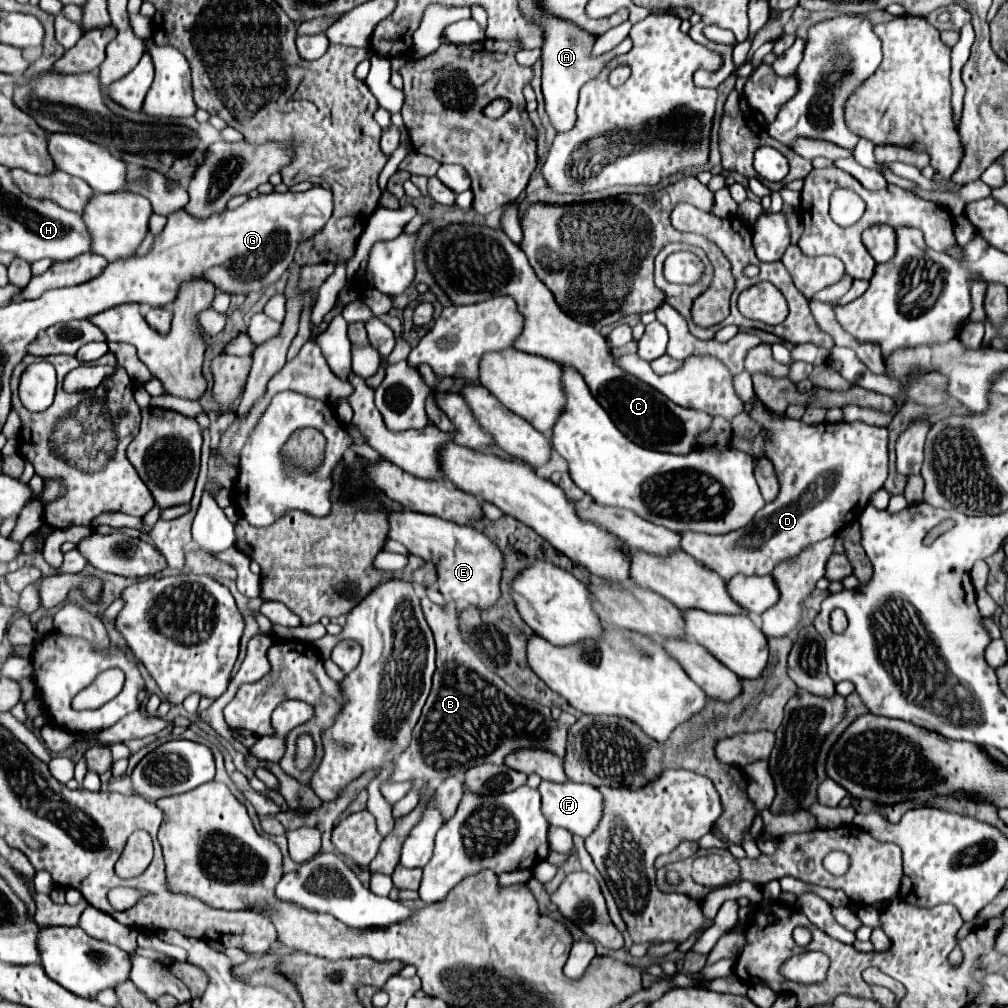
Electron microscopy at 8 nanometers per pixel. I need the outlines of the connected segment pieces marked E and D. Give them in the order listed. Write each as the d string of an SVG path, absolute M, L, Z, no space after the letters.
M412 511L392 513L390 517L390 537L400 541L408 551L428 563L434 563L438 581L438 591L460 605L474 605L480 609L494 607L500 599L500 579L504 571L502 549L482 531L470 525L456 525L452 521L436 519L432 515L420 515Z
M760 401L756 403L756 407L754 407L754 411L752 411L750 415L752 415L754 421L758 421L758 423L764 427L764 431L766 431L766 435L768 435L766 451L768 451L768 459L774 463L776 475L778 475L778 479L780 479L780 495L778 495L772 503L766 503L766 505L756 513L756 517L752 519L752 523L748 523L748 527L744 527L744 529L730 531L730 533L726 533L726 535L704 535L704 533L692 533L692 531L688 531L688 533L682 533L682 543L680 543L682 549L684 549L688 555L692 555L694 559L698 559L700 563L704 563L706 567L710 567L712 571L716 571L716 573L718 573L720 577L724 577L724 579L730 579L732 575L738 575L738 573L742 573L742 575L770 575L778 563L800 555L800 551L802 551L804 547L808 547L808 545L812 545L812 543L818 543L818 541L822 541L822 539L826 539L826 537L836 535L836 533L838 533L840 529L844 529L848 523L852 523L852 521L856 521L856 519L860 517L860 511L864 511L864 507L870 503L870 497L884 485L886 475L888 475L888 429L886 429L886 427L872 427L872 425L866 425L866 423L860 423L860 421L854 421L854 423L826 423L826 421L824 421L824 423L818 423L818 425L804 425L804 423L798 421L798 419L778 419L778 417L772 417L772 415L768 413L768 409L766 409Z

